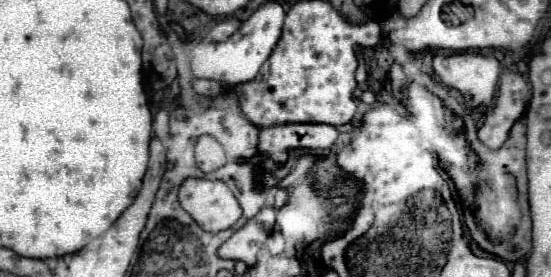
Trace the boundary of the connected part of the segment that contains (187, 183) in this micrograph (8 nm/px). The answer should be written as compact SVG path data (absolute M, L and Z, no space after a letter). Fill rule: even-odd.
M186 178L178 190L182 208L208 232L220 232L230 228L242 214L230 188L216 180Z

